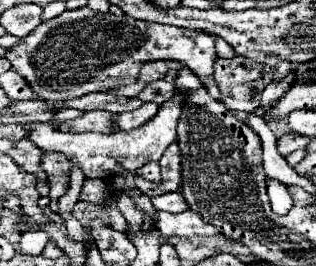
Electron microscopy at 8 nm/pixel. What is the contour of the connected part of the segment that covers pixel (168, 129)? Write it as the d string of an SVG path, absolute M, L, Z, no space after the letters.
M173 96L169 102L161 104L159 112L146 124L137 130L125 132L113 132L113 134L101 134L101 132L61 132L51 124L29 124L25 130L29 132L29 138L35 146L39 146L43 152L63 152L69 160L81 166L87 178L105 178L111 174L119 174L121 170L137 170L149 160L159 160L163 152L167 150L177 137L177 124L181 116L183 98Z

